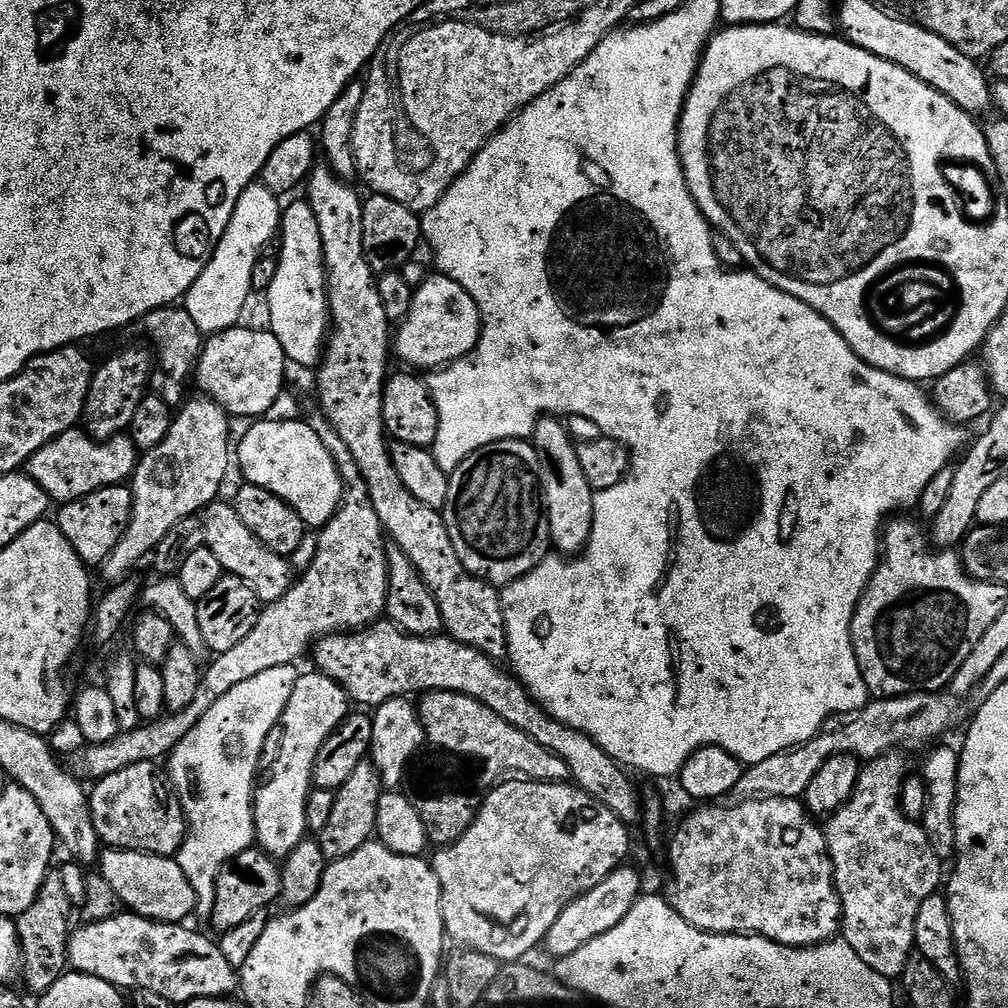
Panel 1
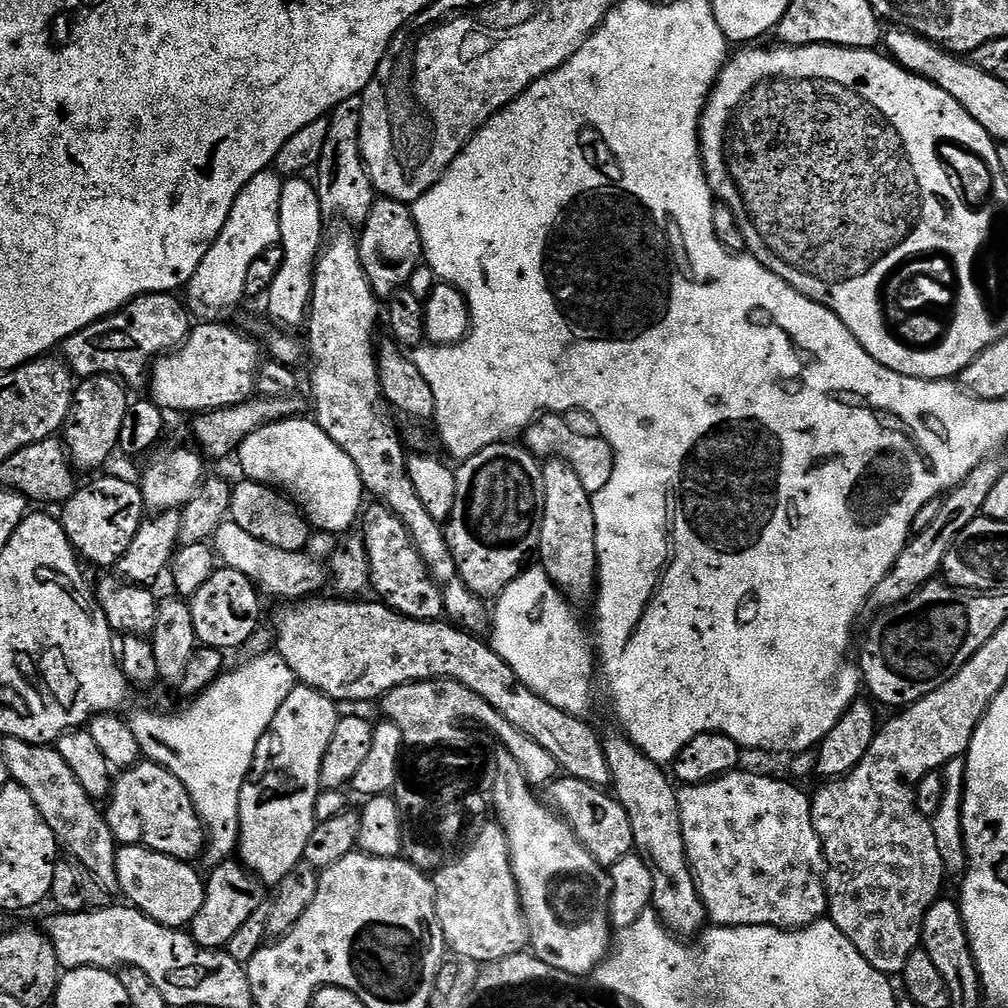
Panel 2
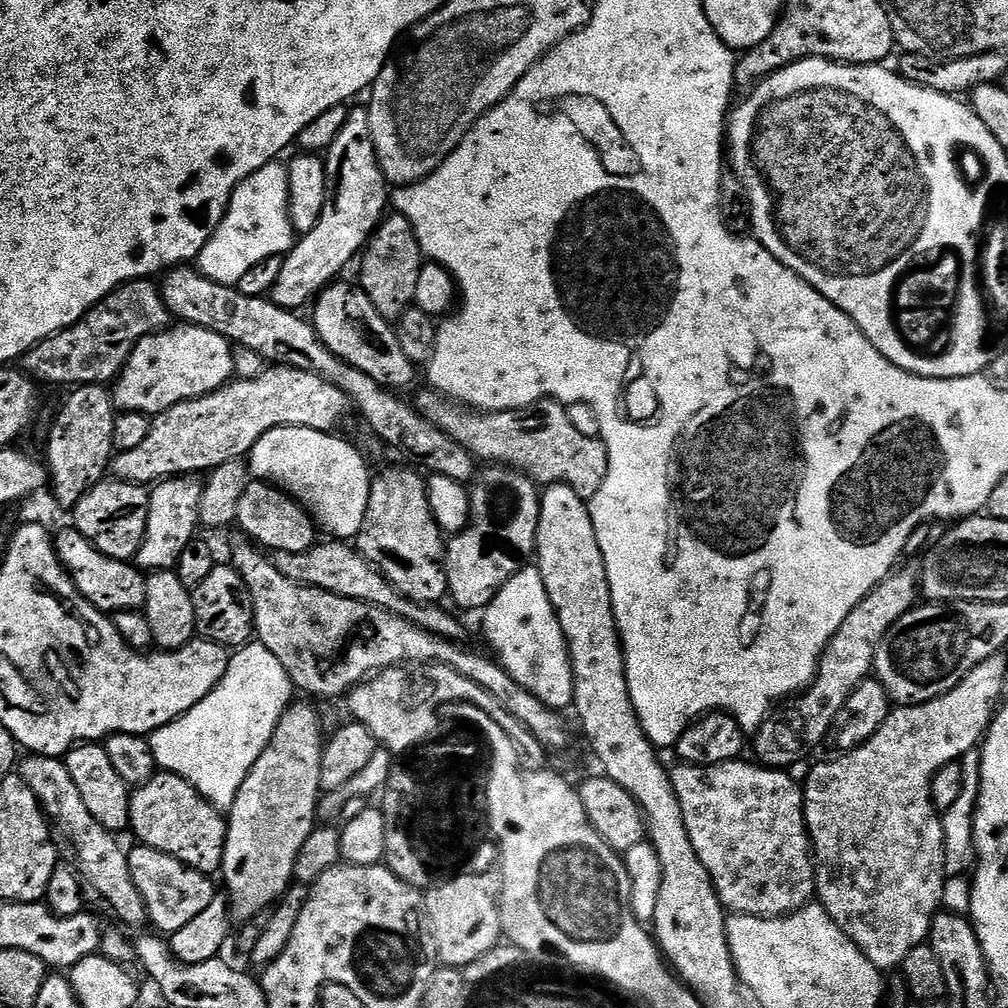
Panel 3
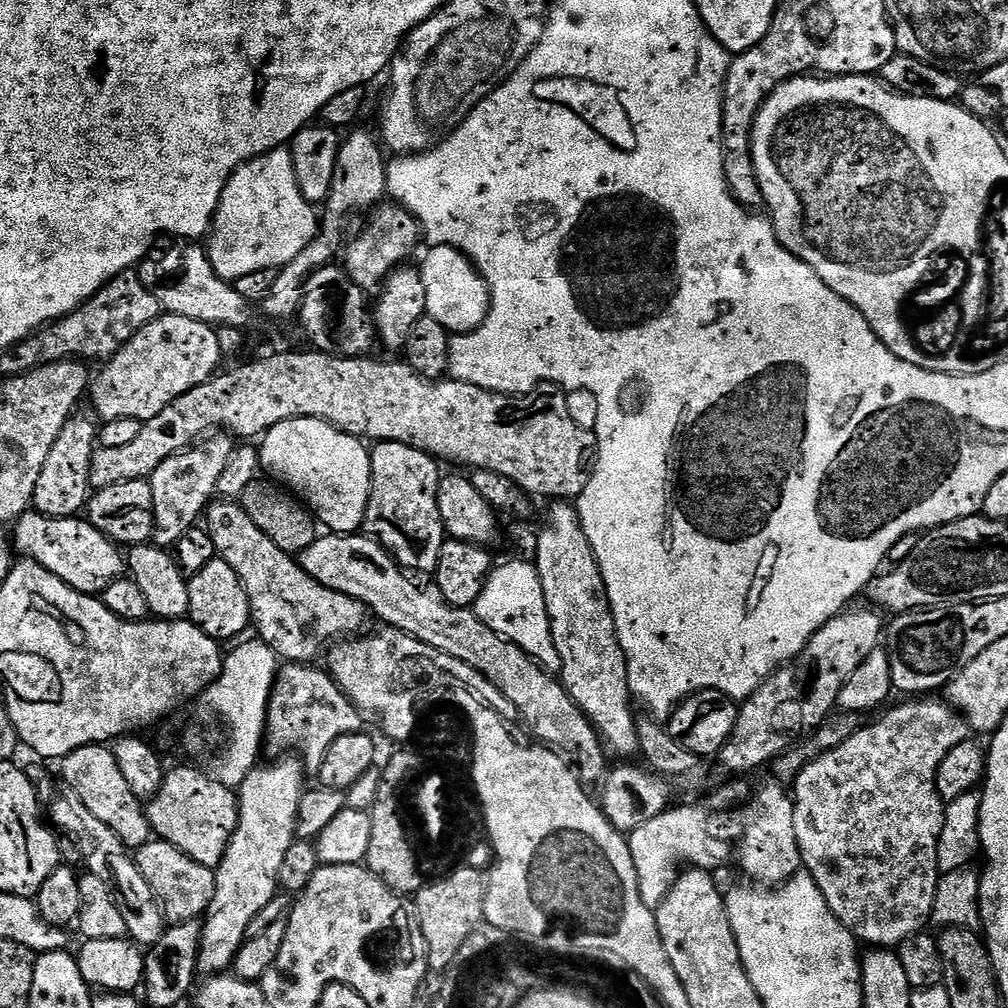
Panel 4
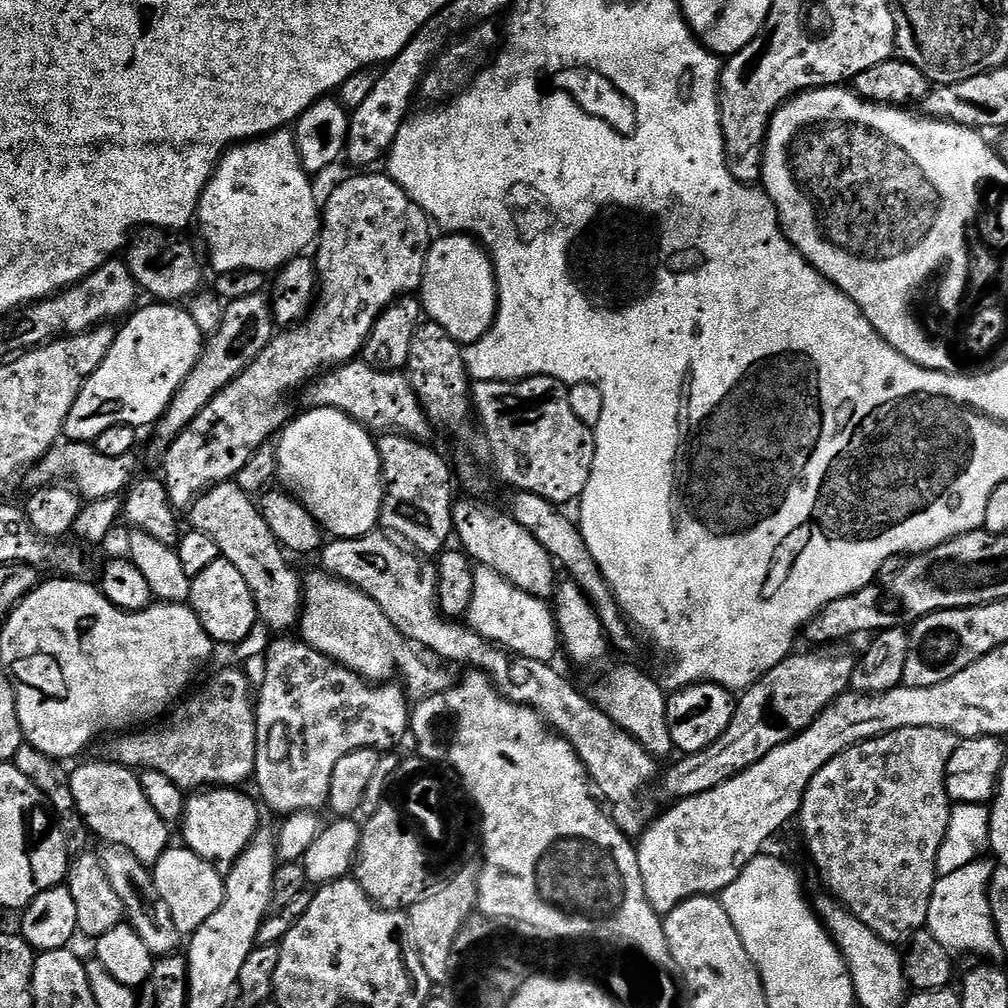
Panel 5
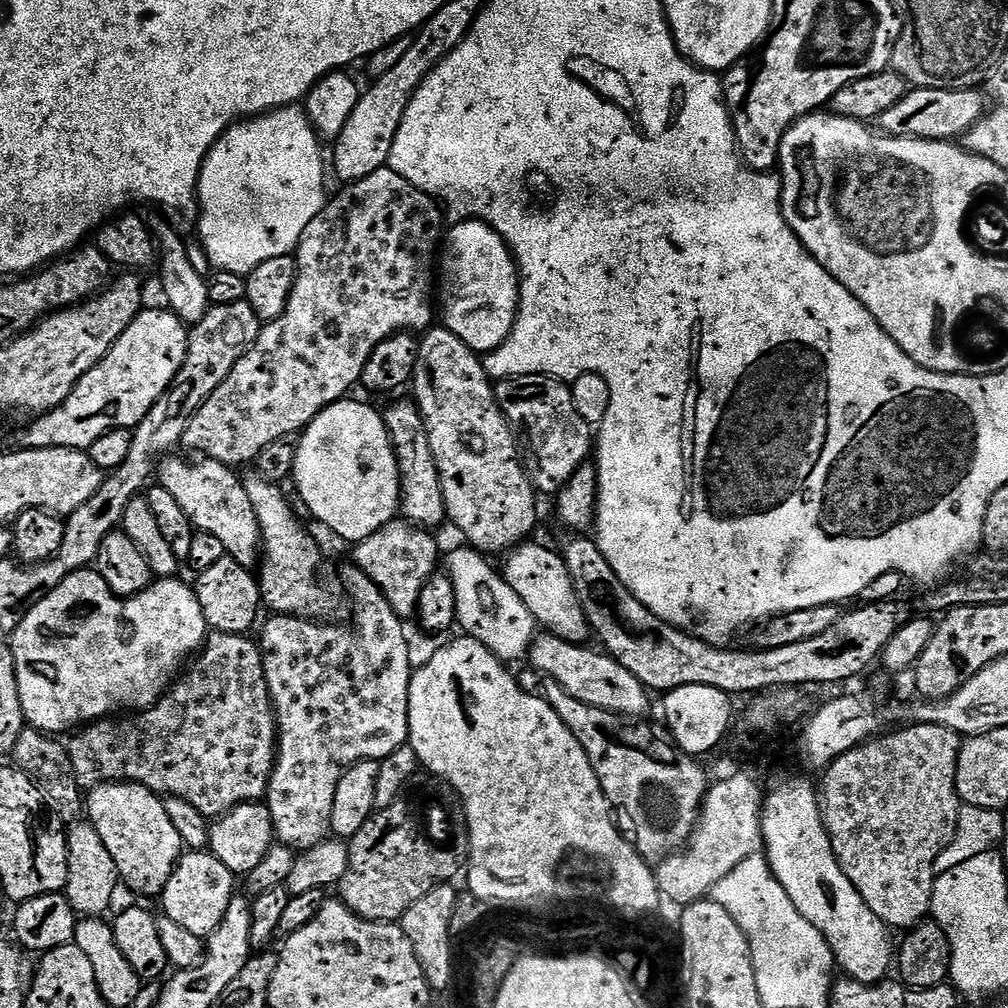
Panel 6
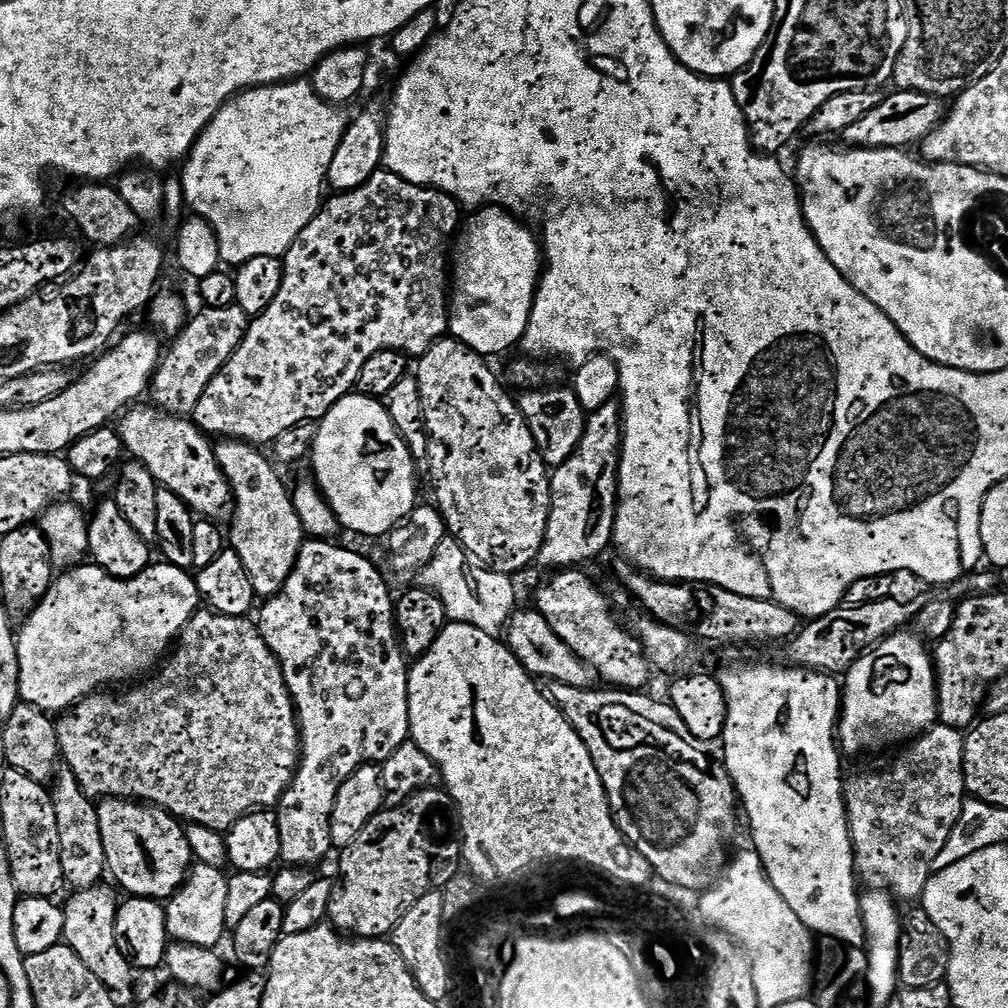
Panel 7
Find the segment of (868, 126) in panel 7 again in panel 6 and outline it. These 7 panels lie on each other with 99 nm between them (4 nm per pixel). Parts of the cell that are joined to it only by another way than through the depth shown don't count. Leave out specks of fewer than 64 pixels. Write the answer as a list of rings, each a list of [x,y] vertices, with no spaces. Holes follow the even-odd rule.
[[[912,88],[902,102],[898,102],[878,121],[881,133],[889,136],[907,136],[917,140],[955,141],[963,138],[970,129],[984,117],[986,103],[980,90],[976,88],[955,88],[938,90],[937,88]]]

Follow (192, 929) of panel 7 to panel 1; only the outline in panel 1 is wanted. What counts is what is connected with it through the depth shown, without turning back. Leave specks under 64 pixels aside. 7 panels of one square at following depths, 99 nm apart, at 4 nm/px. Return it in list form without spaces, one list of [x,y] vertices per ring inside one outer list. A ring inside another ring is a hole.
[[[108,848],[101,851],[98,871],[106,882],[110,882],[127,911],[155,920],[157,924],[184,924],[187,916],[197,911],[194,888],[190,886],[190,878],[182,874],[179,859],[125,848]]]

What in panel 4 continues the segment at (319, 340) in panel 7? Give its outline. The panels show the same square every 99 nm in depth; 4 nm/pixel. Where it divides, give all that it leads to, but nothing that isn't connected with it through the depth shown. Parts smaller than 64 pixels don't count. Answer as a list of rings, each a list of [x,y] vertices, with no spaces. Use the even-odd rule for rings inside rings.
[[[380,202],[367,213],[368,225],[346,244],[343,253],[346,274],[360,289],[376,290],[383,284],[385,277],[395,268],[401,267],[404,260],[419,244],[422,244],[422,229],[407,208],[395,202]],[[212,434],[195,443],[187,452],[179,452],[158,470],[150,478],[152,493],[154,494],[154,508],[156,514],[156,534],[154,543],[156,547],[165,550],[171,549],[186,534],[186,530],[197,527],[196,520],[205,515],[210,501],[217,495],[218,480],[222,478],[222,472],[226,470],[228,459],[234,451],[234,440],[228,434]]]

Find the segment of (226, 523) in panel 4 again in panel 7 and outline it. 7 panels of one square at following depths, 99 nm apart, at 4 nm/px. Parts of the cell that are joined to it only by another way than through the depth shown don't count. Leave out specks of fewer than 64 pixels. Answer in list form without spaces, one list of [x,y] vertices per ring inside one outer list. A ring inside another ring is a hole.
[[[144,402],[137,403],[127,409],[119,421],[118,431],[125,453],[146,466],[160,487],[178,494],[178,498],[182,498],[182,502],[186,502],[197,517],[223,521],[223,516],[225,519],[229,515],[234,501],[232,487],[216,461],[213,441],[191,419],[147,406]]]

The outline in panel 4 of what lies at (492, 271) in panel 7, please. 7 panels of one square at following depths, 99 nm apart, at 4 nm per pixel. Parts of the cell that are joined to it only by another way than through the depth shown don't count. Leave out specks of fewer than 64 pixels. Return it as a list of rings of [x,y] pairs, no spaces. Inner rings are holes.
[[[433,244],[427,250],[429,252],[425,254],[424,261],[419,261],[418,264],[422,274],[422,286],[426,288],[425,313],[432,316],[434,322],[441,324],[450,334],[475,332],[478,325],[485,318],[488,305],[487,284],[481,279],[476,265],[463,252],[459,252],[454,246],[449,244]]]

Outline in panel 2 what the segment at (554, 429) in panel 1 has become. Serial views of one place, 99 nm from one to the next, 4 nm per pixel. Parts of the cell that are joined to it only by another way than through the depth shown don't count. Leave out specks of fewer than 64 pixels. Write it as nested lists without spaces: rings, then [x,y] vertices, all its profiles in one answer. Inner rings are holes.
[[[549,460],[543,469],[544,513],[538,561],[545,574],[570,599],[591,601],[598,591],[598,550],[592,496],[566,462]]]

